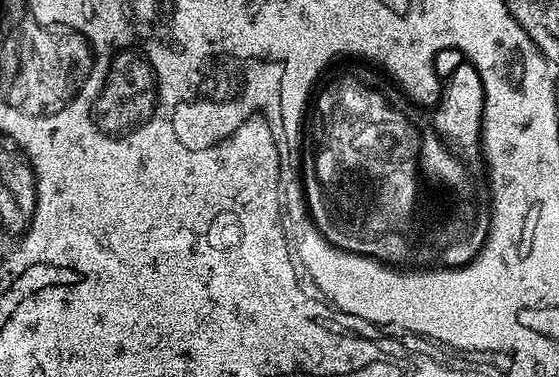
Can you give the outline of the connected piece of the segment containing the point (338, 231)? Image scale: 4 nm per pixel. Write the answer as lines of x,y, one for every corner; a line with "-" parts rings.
336,50
332,58
324,58
324,66
320,66
320,70
312,74
312,82
308,82
308,90
304,90
304,103
300,106
300,123
298,123
296,134
296,159
292,163
296,166
296,182
300,185
300,202
304,202
304,218
308,218
308,226
312,226
316,234
320,234
320,242
324,242
328,250
336,250
336,254
344,254
344,258
360,258
360,262
368,262
368,266
376,264
376,270
384,270
384,274
392,274
392,278
432,278
432,274
460,274
460,266
472,270
472,266
476,266
476,262
484,258
484,250
488,250
488,242
492,242
492,230
496,230
496,197
492,195
492,184
488,180
488,162
484,158
488,155
488,145
486,145
488,143
488,137
486,137
488,106
486,106
486,120
480,116
480,130
476,130
476,158
464,158
464,154
456,154
456,150
452,150
452,142
444,138
444,132
440,130
440,122
436,122
436,118
440,118
440,102
435,102
433,106
423,106
413,102
408,97
408,86
404,86
404,82
400,82
400,78
396,78
396,74
392,74
392,70
388,70
388,65
380,62
380,58
372,58
372,54
360,54
360,50

